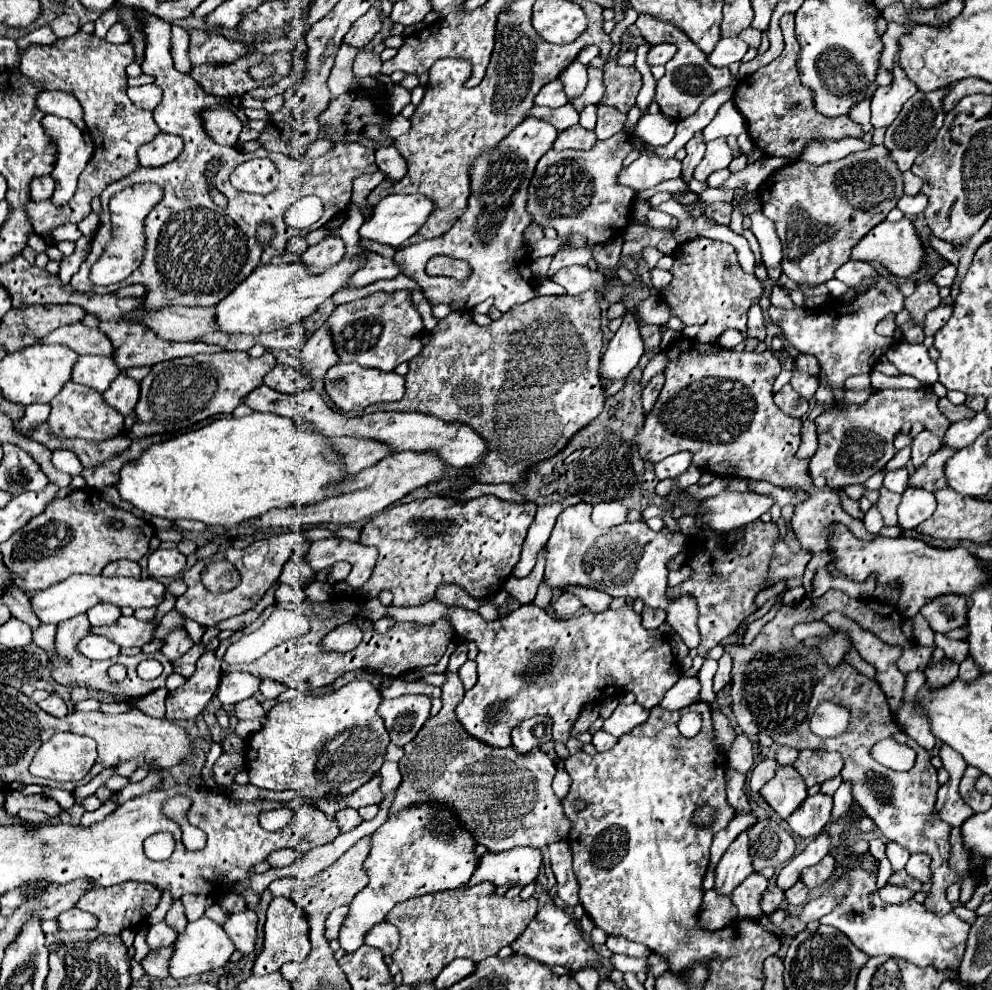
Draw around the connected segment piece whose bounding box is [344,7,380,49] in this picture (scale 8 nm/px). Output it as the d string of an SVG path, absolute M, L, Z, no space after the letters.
M376 7L368 9L368 13L364 13L360 19L356 19L350 27L350 31L346 33L344 41L352 47L364 47L380 29L380 13Z

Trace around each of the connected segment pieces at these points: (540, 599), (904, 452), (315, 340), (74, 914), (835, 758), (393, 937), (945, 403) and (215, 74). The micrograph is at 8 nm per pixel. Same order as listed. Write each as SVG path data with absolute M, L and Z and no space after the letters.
M542 583L542 585L538 587L536 599L534 599L532 603L536 603L536 605L538 605L538 607L542 607L542 609L544 609L544 607L548 607L548 605L552 603L552 591Z
M905 447L897 452L897 454L887 463L887 471L905 467L911 458L911 447Z
M322 325L314 335L302 345L300 353L302 369L316 381L322 379L324 373L338 363L338 357L332 349L332 339L328 337L328 327Z
M76 907L70 909L70 911L64 911L60 917L60 927L64 931L88 931L88 929L96 929L98 925L98 917L94 917L92 913L86 913L86 911L78 911Z
M800 751L800 757L794 761L794 769L804 777L808 787L838 775L842 767L842 755L828 751Z
M380 923L366 935L366 945L380 949L384 955L392 955L398 949L398 929L392 923Z
M940 399L940 411L954 423L954 421L960 421L960 419L970 419L970 417L974 417L976 413L972 411L972 409L968 409L966 405L954 405L954 403L950 403L948 399Z
M244 53L232 63L208 63L200 67L192 67L190 75L200 83L200 87L206 93L220 95L220 97L240 97L248 93L250 89L256 89L264 85L262 81L254 81L248 75L248 67L254 65L256 61L262 61L262 53Z

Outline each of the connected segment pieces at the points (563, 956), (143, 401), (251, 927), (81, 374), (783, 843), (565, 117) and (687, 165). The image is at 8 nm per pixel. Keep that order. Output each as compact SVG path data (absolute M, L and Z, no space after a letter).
M544 905L538 911L538 915L534 917L534 921L528 925L528 929L510 947L516 953L528 955L540 963L550 965L550 967L552 965L564 965L572 973L576 969L582 969L582 967L596 967L596 961L598 961L598 953L584 941L574 919L564 909L560 909L556 905Z
M266 351L262 357L252 359L248 353L216 353L182 357L176 361L160 361L150 367L150 373L140 381L140 399L136 405L136 423L130 427L128 437L140 439L150 435L188 429L218 413L232 413L244 397L262 385L262 379L276 365L276 357Z
M246 909L242 913L230 915L228 921L224 923L226 933L232 937L236 949L242 951L242 955L250 955L254 951L254 945L256 945L256 925L258 925L258 917L250 909Z
M80 357L76 369L72 369L72 381L104 393L120 373L122 369L112 357Z
M772 819L758 821L750 829L750 855L754 859L754 869L774 867L780 871L794 857L794 849L796 843L792 835Z
M566 103L564 107L558 107L558 109L534 105L532 111L528 113L528 117L536 117L536 119L542 119L542 121L548 121L558 131L564 131L564 129L568 129L572 125L578 125L578 111L574 109L572 103Z
M696 133L696 135L688 141L686 151L688 151L688 155L686 155L686 159L682 161L682 181L688 185L688 183L694 179L694 177L692 177L694 167L698 165L698 161L704 157L704 151L706 151L706 145L702 143L700 133Z

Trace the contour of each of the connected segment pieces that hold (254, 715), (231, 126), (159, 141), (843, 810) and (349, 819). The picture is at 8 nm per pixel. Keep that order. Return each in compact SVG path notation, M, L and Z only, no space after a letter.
M248 697L234 705L234 715L238 719L262 719L266 715L266 711L260 701L256 701L254 697Z
M208 109L204 111L202 117L204 117L206 131L214 137L216 143L236 147L242 123L234 113L224 111L224 109Z
M158 133L156 139L140 147L138 159L142 167L160 167L166 165L168 161L174 161L184 149L184 141L178 135L168 135L168 133Z
M842 783L842 785L838 787L838 791L834 793L834 809L832 809L832 817L834 817L834 819L840 819L840 817L848 815L850 805L852 805L852 789L850 789L848 783Z
M350 807L338 811L335 817L342 833L350 832L362 823L357 810Z

